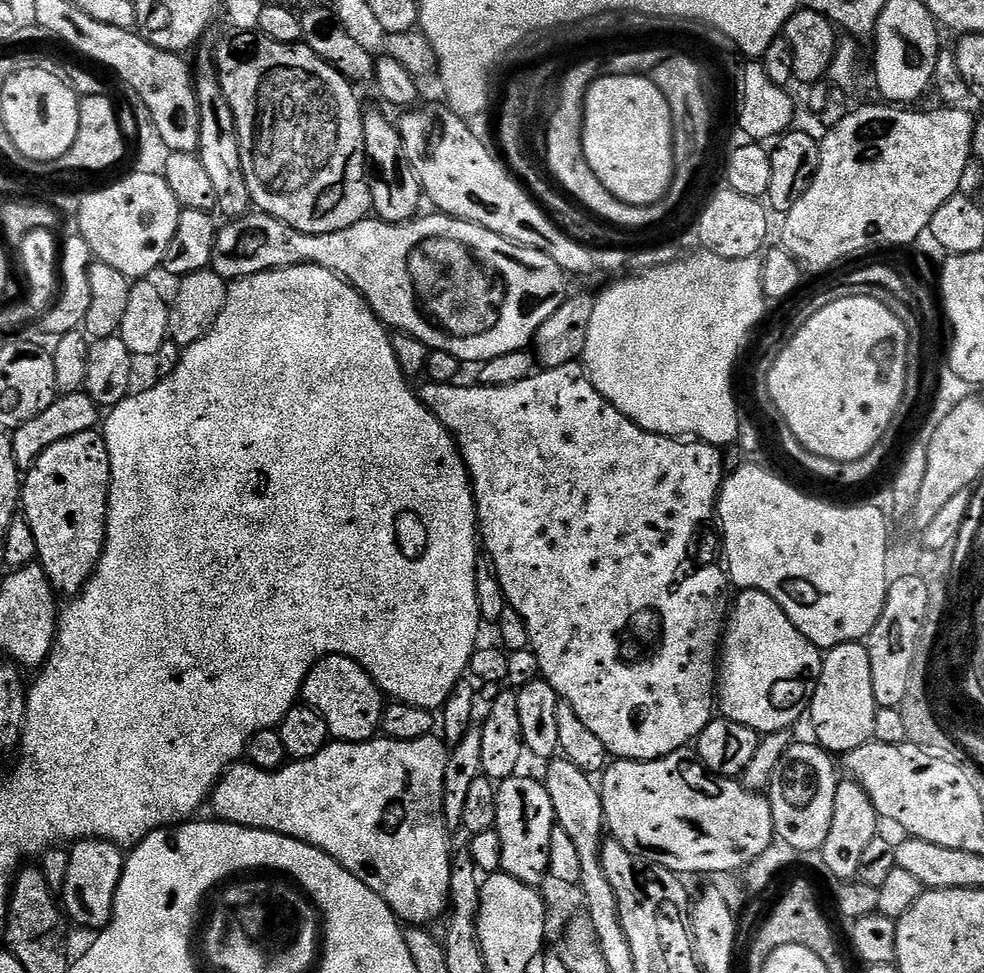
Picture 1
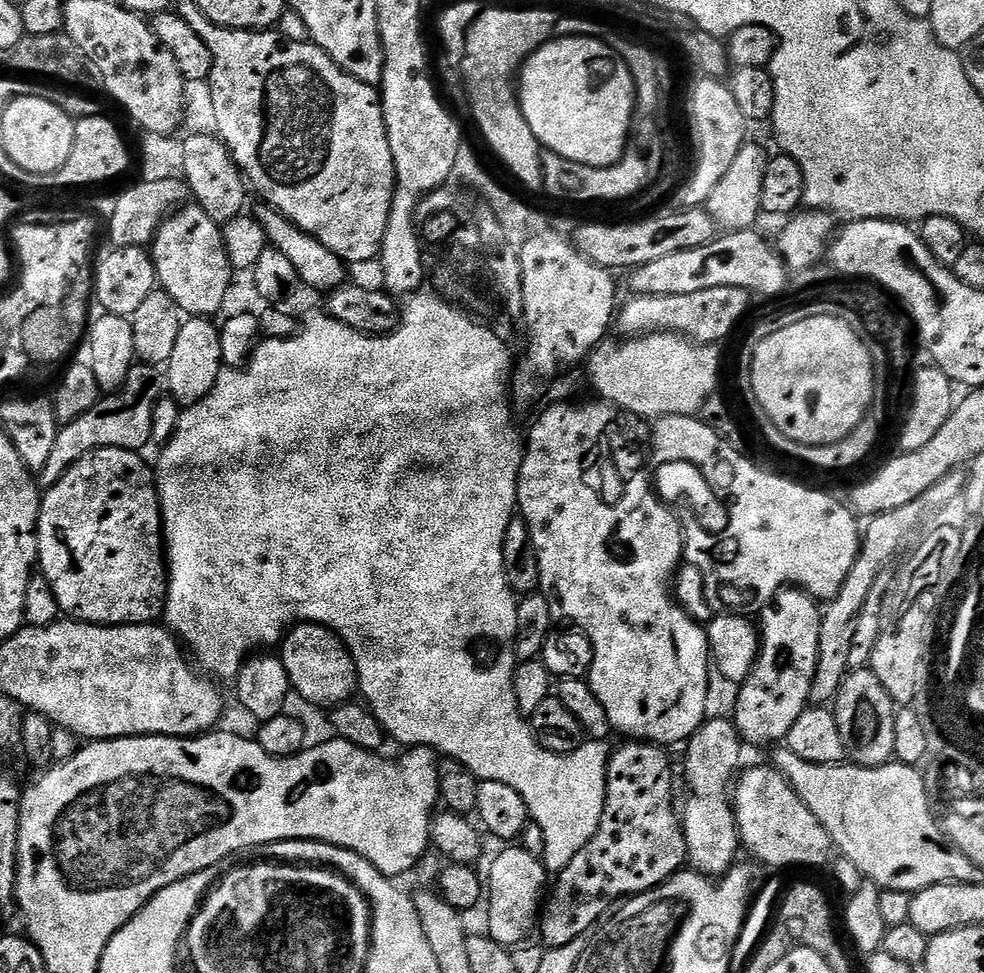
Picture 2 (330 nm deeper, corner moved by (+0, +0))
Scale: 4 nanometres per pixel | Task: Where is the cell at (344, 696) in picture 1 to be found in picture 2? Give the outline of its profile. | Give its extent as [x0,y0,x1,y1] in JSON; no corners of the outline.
[278,622,357,710]

